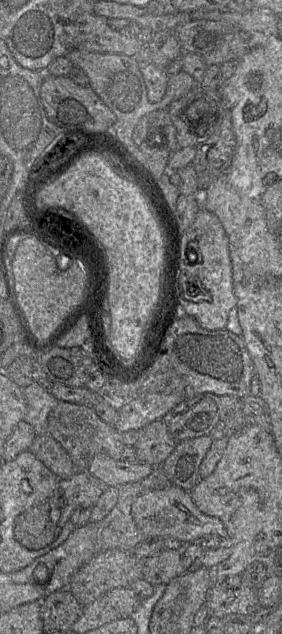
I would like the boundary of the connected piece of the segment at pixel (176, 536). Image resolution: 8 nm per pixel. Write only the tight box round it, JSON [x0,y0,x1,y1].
[131,484,228,544]

